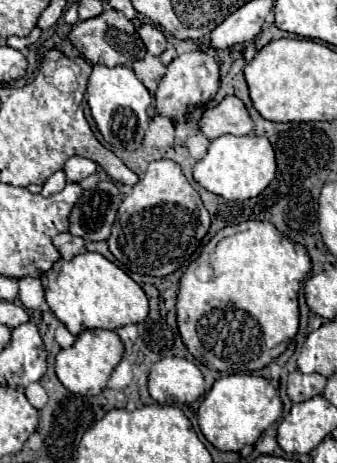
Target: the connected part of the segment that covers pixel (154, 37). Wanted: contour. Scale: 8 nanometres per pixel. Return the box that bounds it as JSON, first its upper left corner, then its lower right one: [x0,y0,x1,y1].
[138,23,166,57]

